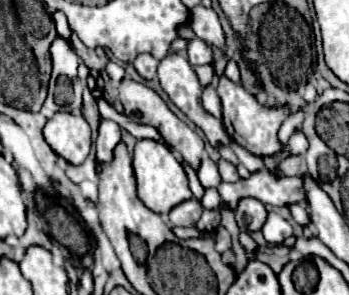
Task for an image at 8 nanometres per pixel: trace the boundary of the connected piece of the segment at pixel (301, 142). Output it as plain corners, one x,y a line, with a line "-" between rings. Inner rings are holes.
295,130
295,134
291,136
291,140
285,144
285,150
281,152
281,154
277,154
275,158
277,160
281,160
281,158
285,158
285,156
291,156
291,154
299,154
299,156
303,156
305,152
307,152
307,138
305,138
305,134
301,132
301,130

